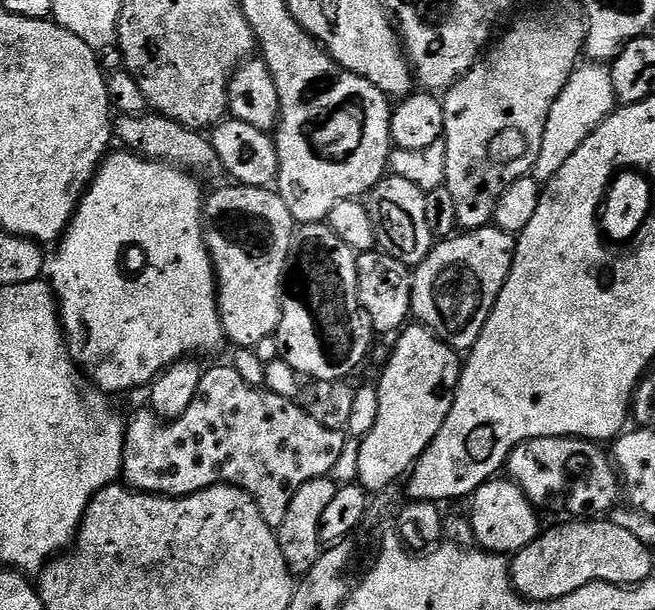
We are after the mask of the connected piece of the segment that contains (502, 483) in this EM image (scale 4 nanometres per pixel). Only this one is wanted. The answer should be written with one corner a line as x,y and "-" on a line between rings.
493,478
487,480
470,497
472,512
470,519
474,526
474,538
485,552
496,552
499,556
511,557
534,542
542,531
537,505
512,480

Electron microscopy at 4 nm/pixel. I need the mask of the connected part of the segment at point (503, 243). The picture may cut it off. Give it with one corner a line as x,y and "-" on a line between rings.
498,227
473,228
449,236
447,240
433,243
428,257
415,265
412,279
411,315
424,327
430,329
442,342
455,348
457,353
467,353
478,342
490,314
494,310
494,302
498,302
498,294
502,294
502,286
512,269
512,256
516,253
517,237
510,232
503,232

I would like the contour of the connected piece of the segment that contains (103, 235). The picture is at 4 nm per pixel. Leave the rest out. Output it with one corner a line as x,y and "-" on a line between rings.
127,150
113,151
105,156
96,175
92,178
87,192
80,198
80,204
72,220
68,223
58,247
55,249
56,261
50,264
50,283
56,294
56,302
60,306
60,322
64,330
64,339
68,352
77,365
89,377
92,376
95,387
105,394
112,392
128,392
131,388
151,385
160,373
169,366
176,364
185,357
192,358
196,352
216,352
225,347
226,337
220,321
220,304
216,300
216,270
204,241
204,201
206,192
200,189
200,184
193,173
177,168
171,164
161,164
158,160
143,160
141,156

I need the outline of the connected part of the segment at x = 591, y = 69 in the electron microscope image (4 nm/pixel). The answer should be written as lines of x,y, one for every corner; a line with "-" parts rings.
588,62
577,67
566,82
562,94
550,106
550,118
546,118
546,130
542,134
542,150
538,150
538,162
534,162
531,175
535,180
547,182
566,166
570,154
594,134
594,130
617,107
611,71
603,63

